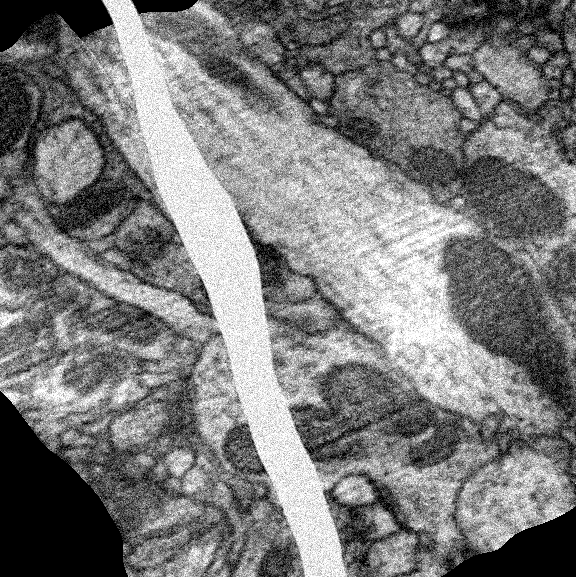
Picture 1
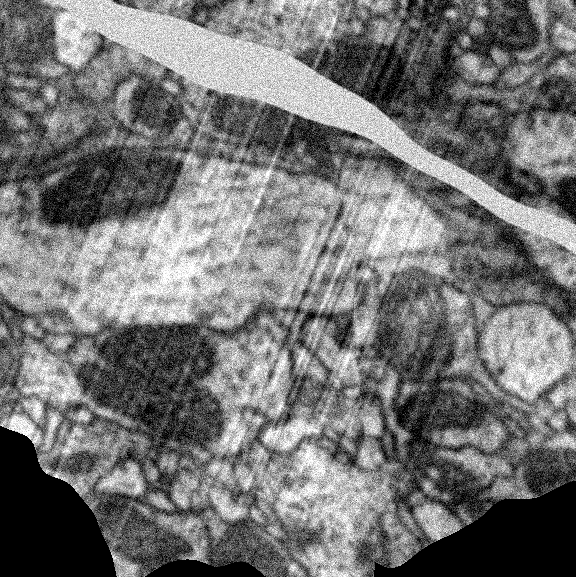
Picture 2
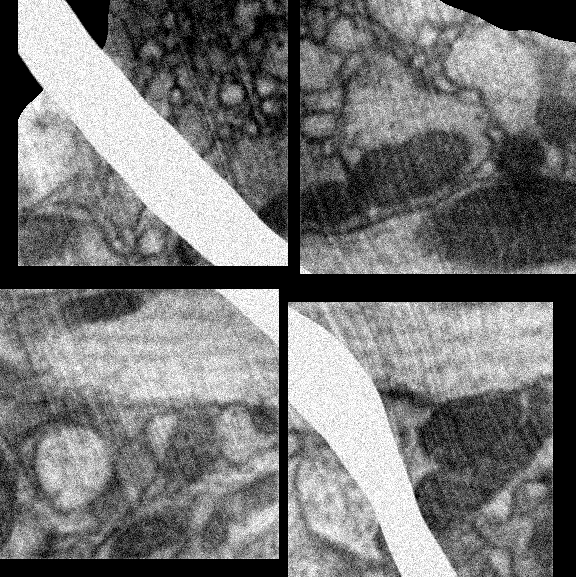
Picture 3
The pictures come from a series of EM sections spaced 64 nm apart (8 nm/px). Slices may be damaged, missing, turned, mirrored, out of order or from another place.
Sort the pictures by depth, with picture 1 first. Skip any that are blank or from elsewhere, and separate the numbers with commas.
1, 3, 2

